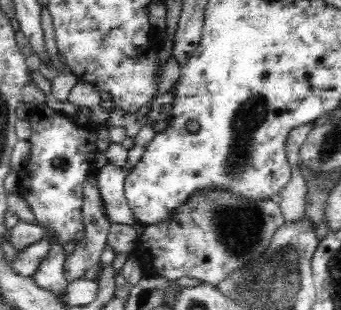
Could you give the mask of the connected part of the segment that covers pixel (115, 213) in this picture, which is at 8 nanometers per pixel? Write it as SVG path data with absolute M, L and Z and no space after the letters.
M107 162L95 172L108 221L111 224L119 223L131 226L137 223L124 191L126 177L124 170Z

